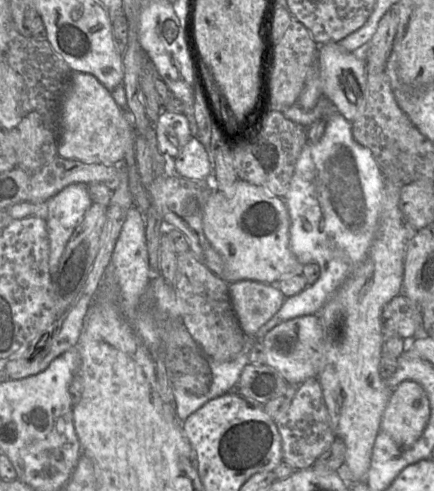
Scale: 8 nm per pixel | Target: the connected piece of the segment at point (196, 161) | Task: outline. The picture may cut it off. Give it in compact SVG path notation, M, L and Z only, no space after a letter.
M191 137L177 157L173 159L174 171L182 178L203 180L213 173L211 155L197 140Z

